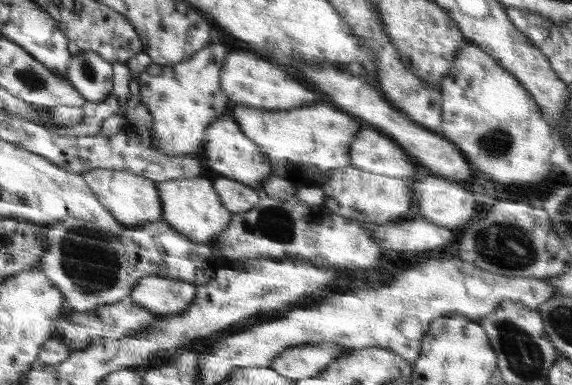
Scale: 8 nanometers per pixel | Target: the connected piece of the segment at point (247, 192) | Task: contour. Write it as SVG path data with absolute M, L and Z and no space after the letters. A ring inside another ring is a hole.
M221 176L214 181L215 191L220 197L222 206L233 215L246 212L259 203L260 195L249 186L243 185L234 179Z

